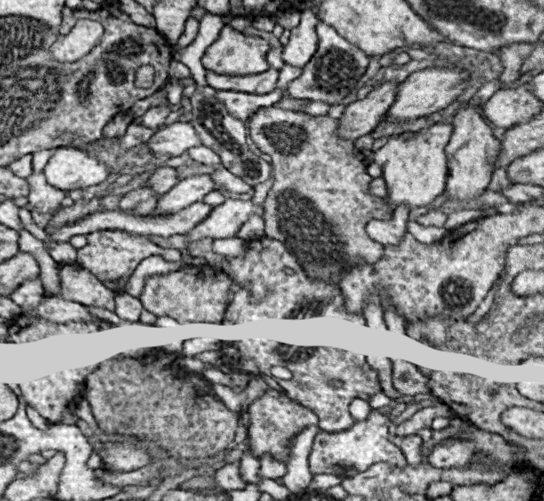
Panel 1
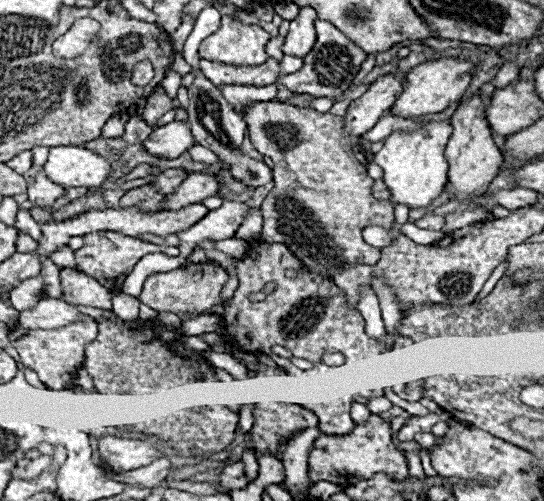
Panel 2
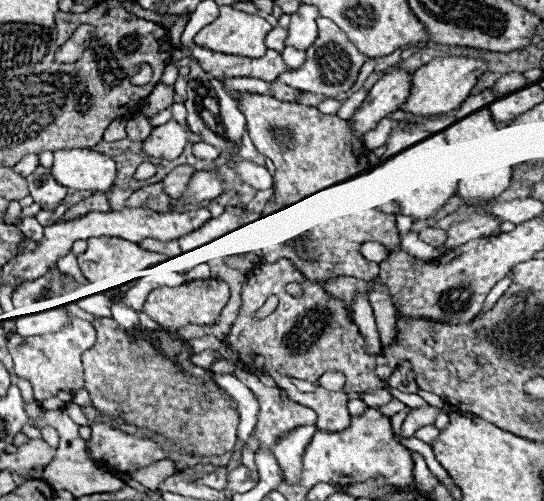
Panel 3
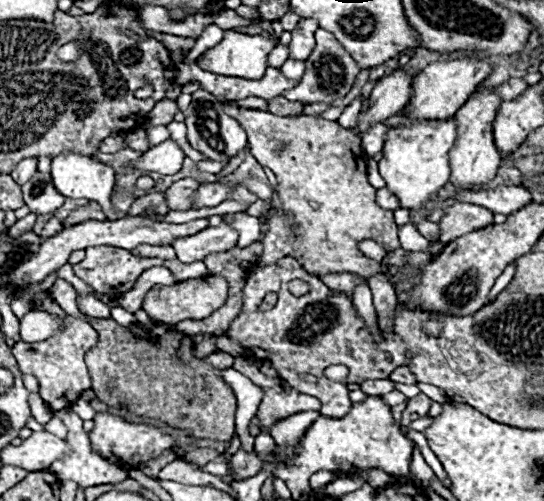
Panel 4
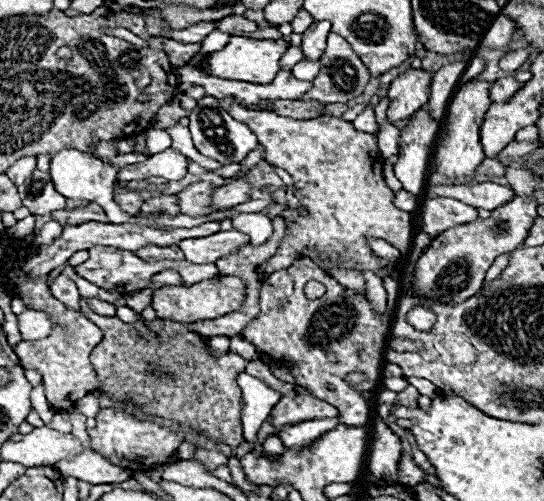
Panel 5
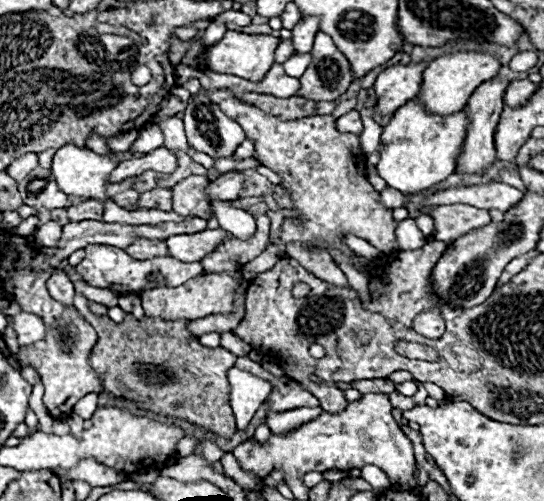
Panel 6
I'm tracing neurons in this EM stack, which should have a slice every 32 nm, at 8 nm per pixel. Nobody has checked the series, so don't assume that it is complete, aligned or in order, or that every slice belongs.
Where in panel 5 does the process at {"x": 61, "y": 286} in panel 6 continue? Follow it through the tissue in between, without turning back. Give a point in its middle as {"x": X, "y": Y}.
{"x": 64, "y": 289}

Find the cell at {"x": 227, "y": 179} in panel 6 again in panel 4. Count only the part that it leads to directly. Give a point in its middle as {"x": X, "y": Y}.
{"x": 208, "y": 196}

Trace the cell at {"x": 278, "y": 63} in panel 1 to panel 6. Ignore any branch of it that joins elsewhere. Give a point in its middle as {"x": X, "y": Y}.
{"x": 284, "y": 52}

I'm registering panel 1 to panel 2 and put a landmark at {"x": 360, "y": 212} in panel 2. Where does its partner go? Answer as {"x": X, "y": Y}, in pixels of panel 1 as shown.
{"x": 361, "y": 209}

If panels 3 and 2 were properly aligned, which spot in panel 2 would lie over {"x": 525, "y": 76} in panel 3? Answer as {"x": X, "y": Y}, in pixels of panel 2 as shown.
{"x": 523, "y": 72}

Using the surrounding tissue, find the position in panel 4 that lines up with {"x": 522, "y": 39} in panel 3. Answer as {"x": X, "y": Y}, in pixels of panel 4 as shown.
{"x": 522, "y": 43}

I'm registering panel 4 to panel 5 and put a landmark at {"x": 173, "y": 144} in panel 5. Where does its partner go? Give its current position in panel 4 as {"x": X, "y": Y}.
{"x": 168, "y": 139}

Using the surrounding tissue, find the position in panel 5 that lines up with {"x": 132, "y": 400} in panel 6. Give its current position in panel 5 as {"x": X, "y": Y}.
{"x": 137, "y": 400}

